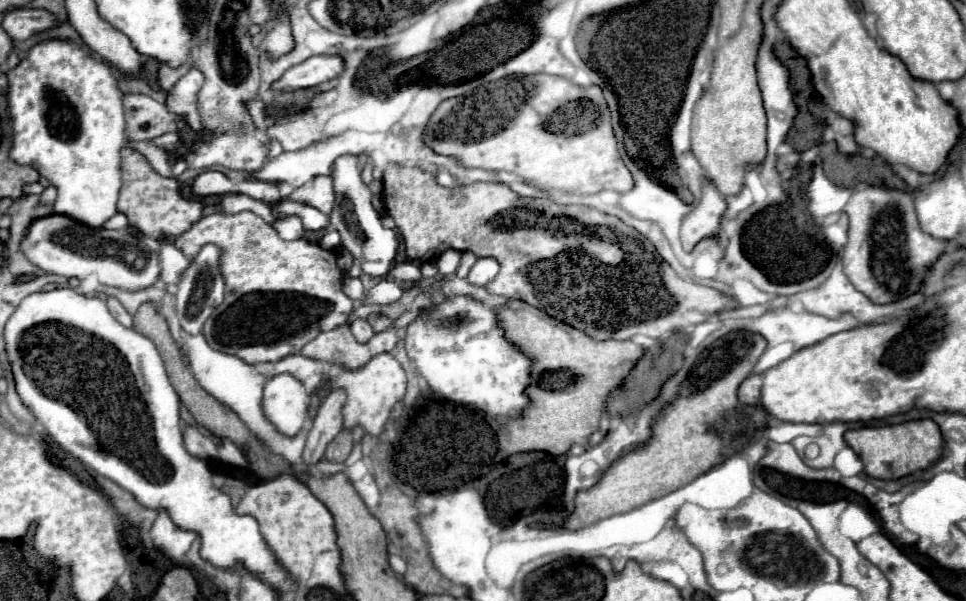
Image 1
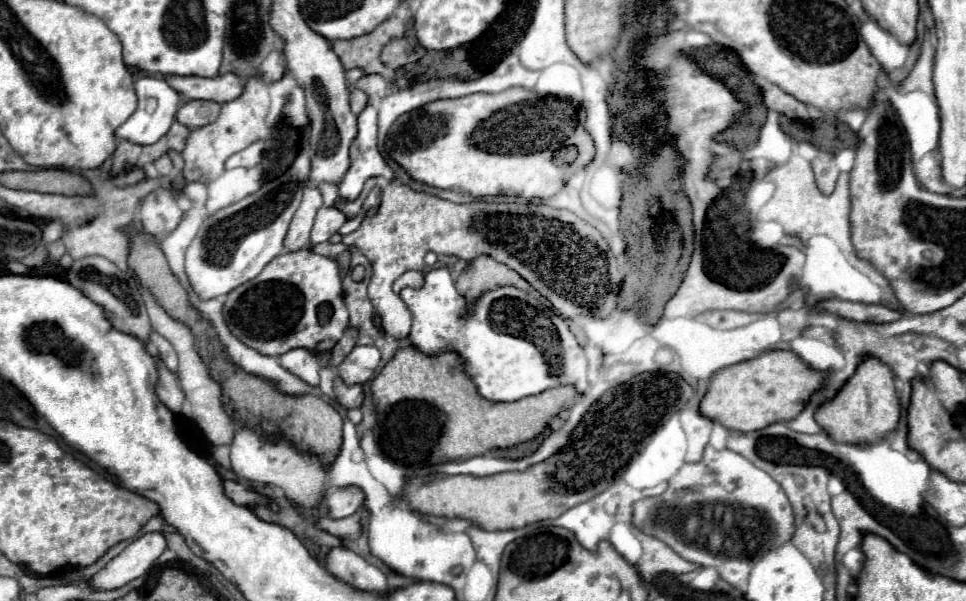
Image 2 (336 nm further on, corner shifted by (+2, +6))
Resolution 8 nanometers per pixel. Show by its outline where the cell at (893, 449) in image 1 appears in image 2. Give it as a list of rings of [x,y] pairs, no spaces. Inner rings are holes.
[[[867,358],[863,364],[859,364],[857,372],[847,380],[843,390],[835,396],[835,400],[821,406],[815,414],[817,424],[839,444],[879,442],[897,428],[899,418],[901,418],[901,404],[893,374],[889,366],[881,364],[875,358]]]

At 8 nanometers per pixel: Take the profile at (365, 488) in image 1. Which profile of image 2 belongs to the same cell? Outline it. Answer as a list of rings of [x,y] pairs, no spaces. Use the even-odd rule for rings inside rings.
[[[345,486],[345,488],[331,488],[325,494],[325,504],[329,508],[329,516],[333,518],[345,518],[357,512],[365,502],[365,494],[357,486]]]

